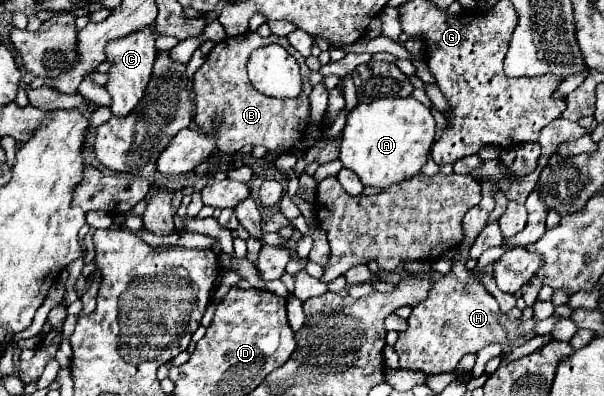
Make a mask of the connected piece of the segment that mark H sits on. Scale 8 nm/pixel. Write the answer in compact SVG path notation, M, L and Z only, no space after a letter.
M481 182L481 188L483 188L481 202L473 210L469 210L463 218L463 240L459 244L461 248L459 258L455 258L449 274L437 278L429 296L419 306L413 308L411 316L407 318L409 328L399 334L395 352L399 354L399 362L403 370L421 370L425 374L453 372L465 354L479 352L481 348L499 342L503 346L503 356L505 356L511 352L511 348L535 336L533 326L537 320L533 318L529 318L527 322L509 320L499 310L497 300L483 288L479 280L473 278L473 274L465 266L469 258L469 248L477 240L479 232L485 228L487 218L493 210L493 190L497 190L495 184Z

